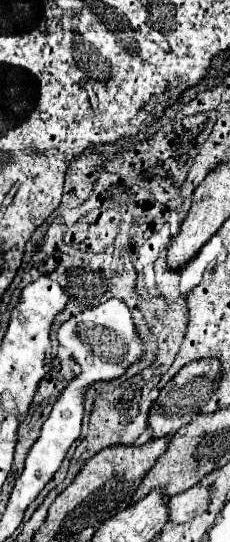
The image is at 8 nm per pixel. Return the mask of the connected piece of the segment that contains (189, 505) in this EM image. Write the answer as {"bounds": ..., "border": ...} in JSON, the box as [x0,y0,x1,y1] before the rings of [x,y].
{"bounds":[170,485,212,523],"border":[[[194,485],[192,489],[170,499],[170,523],[186,523],[192,521],[198,513],[204,513],[210,505],[212,487],[210,485]]]}

